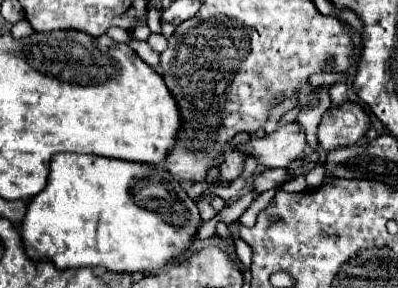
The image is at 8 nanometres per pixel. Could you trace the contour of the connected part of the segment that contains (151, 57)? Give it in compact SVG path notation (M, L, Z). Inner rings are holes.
M131 39L131 43L129 43L129 47L145 61L145 63L149 63L153 69L157 69L157 65L159 65L159 53L155 53L145 41L137 41L137 39Z

